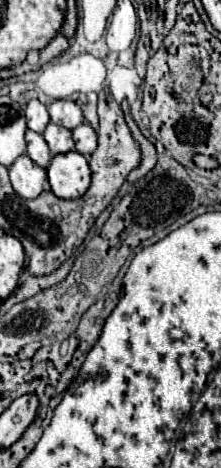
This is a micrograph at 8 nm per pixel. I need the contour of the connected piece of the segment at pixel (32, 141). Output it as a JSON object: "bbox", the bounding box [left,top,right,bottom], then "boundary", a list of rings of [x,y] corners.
{"bbox":[25,129,53,169],"boundary":[[[29,129],[27,135],[25,135],[25,139],[27,139],[27,155],[29,155],[39,167],[45,167],[45,169],[47,169],[53,155],[51,155],[51,151],[49,151],[47,141],[43,139],[43,135]]]}

